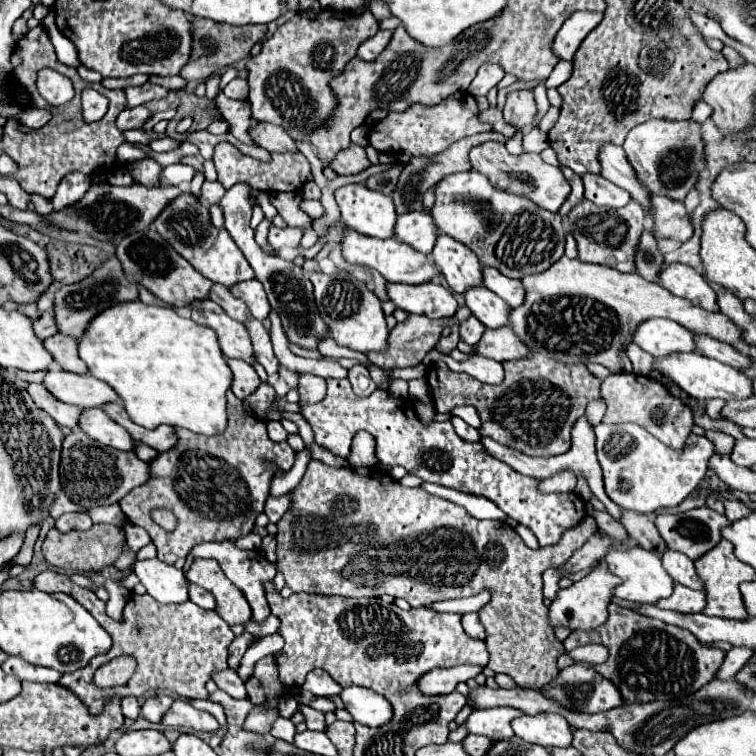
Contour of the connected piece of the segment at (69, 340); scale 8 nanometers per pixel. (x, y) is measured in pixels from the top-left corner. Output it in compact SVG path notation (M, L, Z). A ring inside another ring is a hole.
M57 333L49 339L43 341L45 349L53 355L53 359L61 365L63 371L69 371L69 373L77 373L77 375L83 375L87 373L87 365L81 361L81 357L77 355L77 345L79 341L75 337L69 337L69 335L63 335L63 333Z

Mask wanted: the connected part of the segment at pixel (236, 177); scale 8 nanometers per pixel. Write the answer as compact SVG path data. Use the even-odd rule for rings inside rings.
M223 141L215 147L215 155L213 155L213 163L217 167L219 173L219 183L229 189L231 185L237 183L247 183L251 185L251 189L257 191L265 191L265 193L295 193L299 191L307 181L313 181L313 173L311 173L311 165L307 161L307 157L301 151L287 151L287 153L271 153L269 161L257 161L249 155L243 155L233 143Z

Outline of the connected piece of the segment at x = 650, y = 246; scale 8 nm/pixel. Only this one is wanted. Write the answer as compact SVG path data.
M643 231L635 249L635 273L647 281L659 283L659 273L663 267L663 255L657 249L657 241L649 231Z

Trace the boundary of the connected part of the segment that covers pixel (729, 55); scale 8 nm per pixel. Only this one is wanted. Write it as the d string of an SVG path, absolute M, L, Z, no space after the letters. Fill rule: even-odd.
M725 47L723 49L723 57L729 61L729 67L731 69L737 69L739 65L745 65L745 59L735 49L731 49L731 47Z

